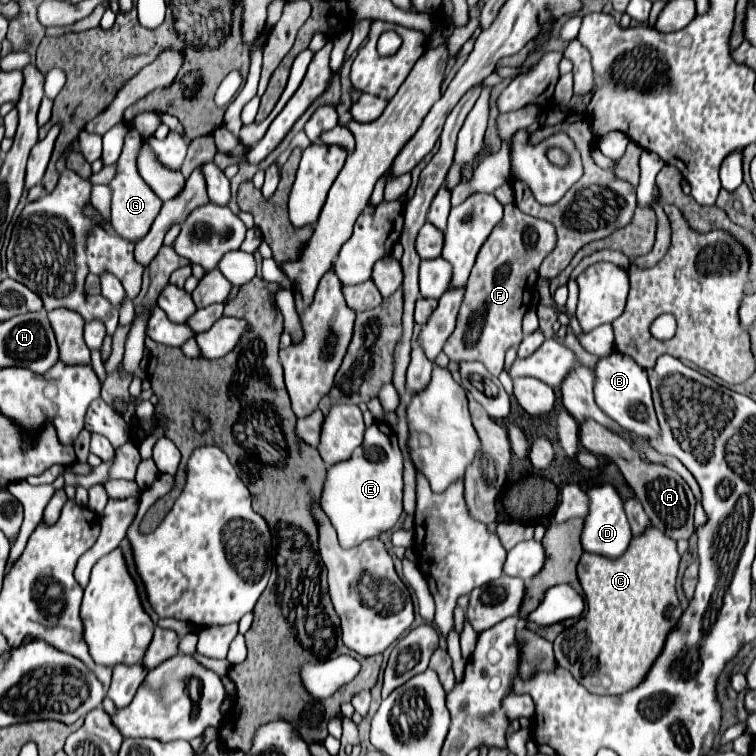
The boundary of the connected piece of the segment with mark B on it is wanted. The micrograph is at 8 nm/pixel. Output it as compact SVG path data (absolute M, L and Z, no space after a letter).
M610 354L606 358L600 358L594 368L594 396L600 410L610 416L614 422L618 422L622 428L628 428L642 436L656 436L658 434L658 420L652 406L650 396L650 384L646 370L640 368L630 356L624 354Z

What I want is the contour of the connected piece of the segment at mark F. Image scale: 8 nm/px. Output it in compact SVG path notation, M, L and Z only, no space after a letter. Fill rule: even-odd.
M504 204L504 216L500 224L496 224L488 240L482 244L476 256L476 264L466 282L456 330L444 344L444 352L450 360L478 360L488 368L492 376L498 376L504 370L506 350L510 346L518 346L524 338L522 316L534 300L538 268L554 246L556 232L552 224L520 212L516 204ZM476 326L480 328L478 340L470 344L466 340L466 334L476 332Z

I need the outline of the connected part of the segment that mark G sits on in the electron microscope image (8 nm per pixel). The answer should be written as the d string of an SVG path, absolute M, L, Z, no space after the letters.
M130 129L125 136L122 154L116 162L116 174L110 180L110 190L112 190L112 228L116 234L120 234L122 238L130 240L130 242L138 242L140 238L144 238L154 222L154 218L158 216L160 208L162 208L162 200L152 192L152 188L148 188L148 184L140 178L140 174L136 172L136 154L142 137L135 129Z

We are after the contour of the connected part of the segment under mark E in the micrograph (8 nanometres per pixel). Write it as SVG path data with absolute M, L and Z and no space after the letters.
M374 422L366 428L360 450L362 452L356 448L348 460L328 468L320 498L322 510L328 514L344 548L380 536L390 530L402 514L402 454L394 430L384 422Z

